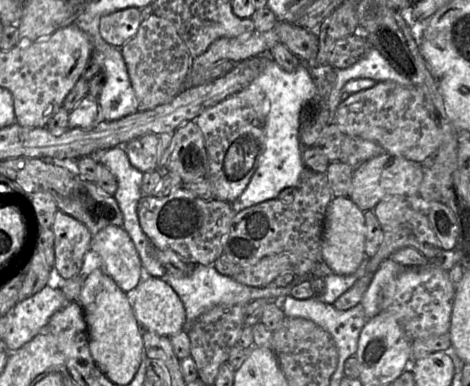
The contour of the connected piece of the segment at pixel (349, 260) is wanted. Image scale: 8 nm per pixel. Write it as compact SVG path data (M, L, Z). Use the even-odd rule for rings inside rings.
M333 197L328 205L321 243L323 262L337 275L354 274L366 258L364 212L349 197Z

